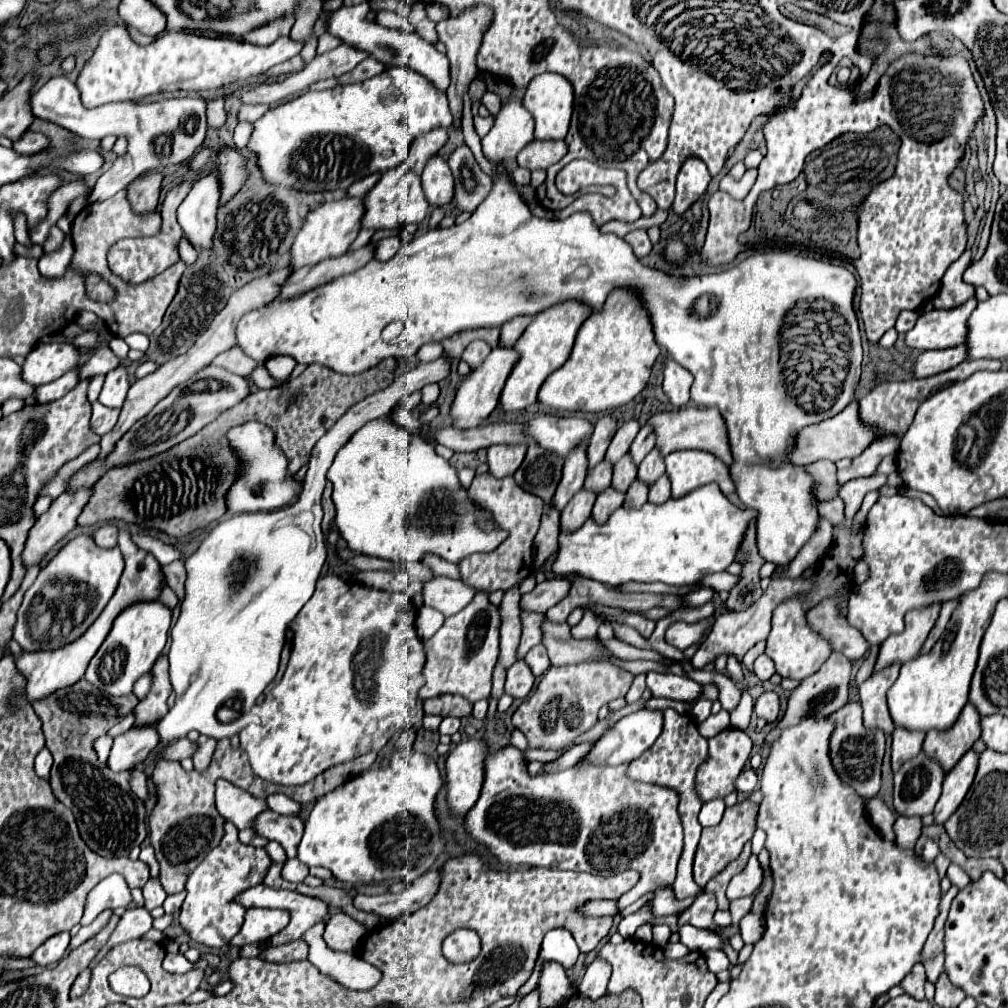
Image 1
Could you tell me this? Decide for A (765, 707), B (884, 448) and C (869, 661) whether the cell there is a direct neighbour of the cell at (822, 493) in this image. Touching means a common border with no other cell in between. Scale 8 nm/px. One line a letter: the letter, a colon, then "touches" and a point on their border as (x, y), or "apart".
A: apart
B: touches (836, 478)
C: apart

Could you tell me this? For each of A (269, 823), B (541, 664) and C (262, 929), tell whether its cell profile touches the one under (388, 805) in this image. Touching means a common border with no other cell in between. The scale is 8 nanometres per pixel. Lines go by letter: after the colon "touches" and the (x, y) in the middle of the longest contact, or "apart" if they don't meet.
A: touches (301, 837)
B: apart
C: apart

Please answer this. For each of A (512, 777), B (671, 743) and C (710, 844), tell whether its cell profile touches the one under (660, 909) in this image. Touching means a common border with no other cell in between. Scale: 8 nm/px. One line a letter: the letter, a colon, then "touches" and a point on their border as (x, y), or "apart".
A: touches (661, 886)
B: touches (675, 894)
C: apart

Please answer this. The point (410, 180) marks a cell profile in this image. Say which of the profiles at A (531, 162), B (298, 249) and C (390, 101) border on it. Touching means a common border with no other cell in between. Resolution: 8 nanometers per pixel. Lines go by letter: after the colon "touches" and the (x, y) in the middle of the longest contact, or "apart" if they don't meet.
A: apart
B: touches (363, 212)
C: touches (393, 167)

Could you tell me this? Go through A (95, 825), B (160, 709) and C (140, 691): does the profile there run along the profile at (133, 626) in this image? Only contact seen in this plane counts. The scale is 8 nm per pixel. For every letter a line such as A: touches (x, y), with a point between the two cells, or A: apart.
A: touches (104, 690)
B: touches (155, 661)
C: touches (138, 680)

